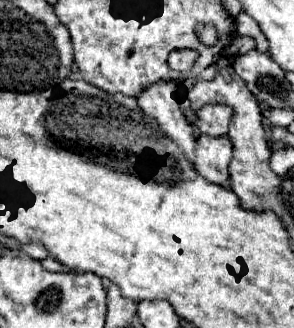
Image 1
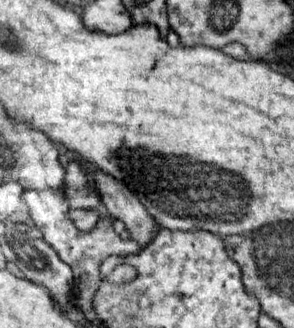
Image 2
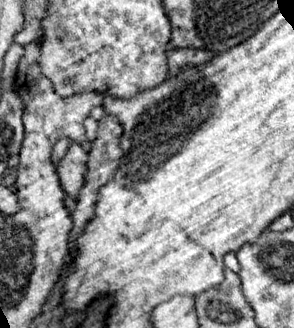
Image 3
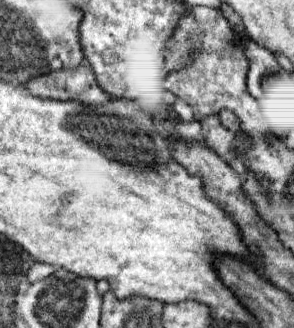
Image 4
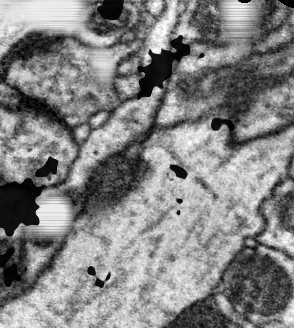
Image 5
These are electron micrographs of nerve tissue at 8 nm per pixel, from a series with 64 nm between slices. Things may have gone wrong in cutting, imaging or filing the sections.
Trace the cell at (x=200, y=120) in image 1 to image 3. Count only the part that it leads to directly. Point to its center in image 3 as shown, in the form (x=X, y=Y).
(x=59, y=152)

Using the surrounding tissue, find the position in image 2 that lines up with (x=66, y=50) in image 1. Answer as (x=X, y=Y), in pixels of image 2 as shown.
(x=243, y=266)

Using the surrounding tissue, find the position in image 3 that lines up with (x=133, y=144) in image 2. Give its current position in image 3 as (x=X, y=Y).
(x=144, y=189)

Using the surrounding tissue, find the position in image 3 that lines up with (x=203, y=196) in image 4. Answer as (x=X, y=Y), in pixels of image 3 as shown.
(x=106, y=214)

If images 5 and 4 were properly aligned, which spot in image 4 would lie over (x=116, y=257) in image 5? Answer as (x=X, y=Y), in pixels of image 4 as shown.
(x=49, y=160)

